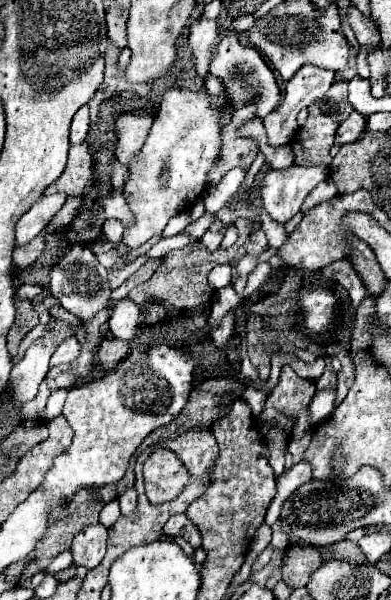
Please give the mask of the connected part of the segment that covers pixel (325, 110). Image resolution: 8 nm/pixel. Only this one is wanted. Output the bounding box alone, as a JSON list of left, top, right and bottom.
[290,80,354,166]

